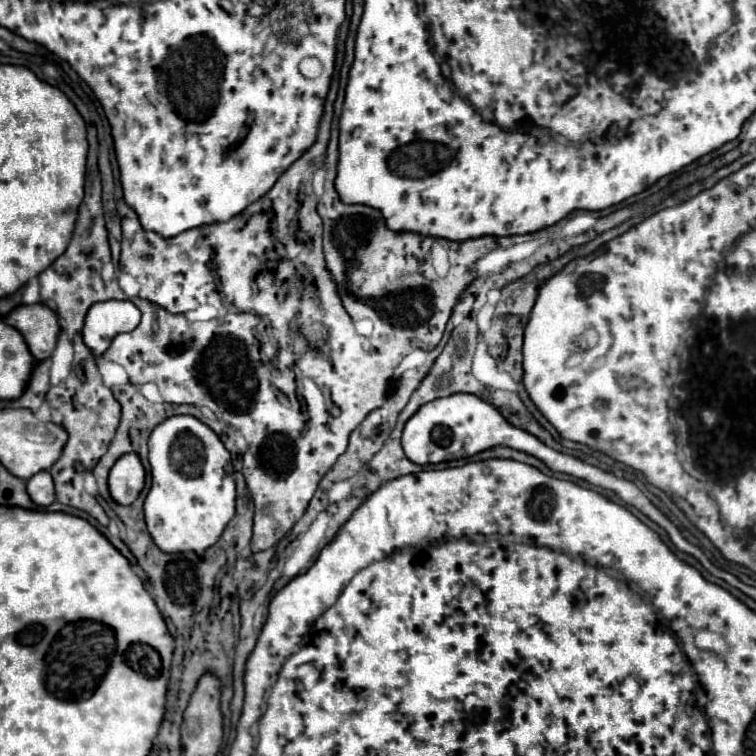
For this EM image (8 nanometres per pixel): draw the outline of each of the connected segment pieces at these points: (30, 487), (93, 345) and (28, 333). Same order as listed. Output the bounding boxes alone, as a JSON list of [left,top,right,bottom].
[[27,471,55,507],[83,299,141,357],[5,303,61,361]]

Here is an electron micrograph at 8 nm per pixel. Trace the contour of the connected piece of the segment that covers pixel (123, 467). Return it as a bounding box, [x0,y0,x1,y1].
[109,455,145,505]

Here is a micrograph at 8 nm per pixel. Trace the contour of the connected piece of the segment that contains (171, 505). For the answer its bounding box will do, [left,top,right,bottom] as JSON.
[145,415,235,553]

